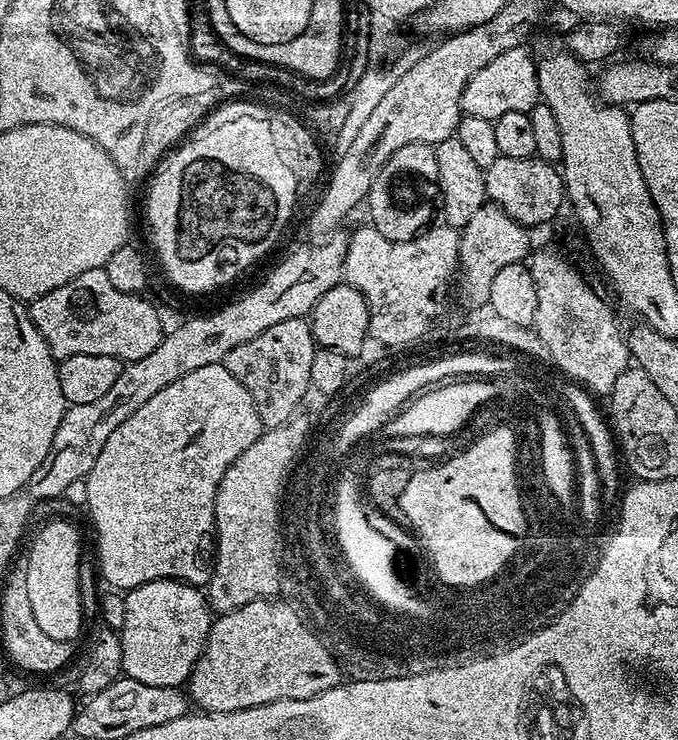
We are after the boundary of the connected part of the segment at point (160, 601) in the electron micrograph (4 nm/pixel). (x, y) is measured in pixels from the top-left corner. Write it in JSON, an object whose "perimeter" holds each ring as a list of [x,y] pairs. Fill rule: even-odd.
{"perimeter":[[[155,580],[127,589],[125,596],[128,597],[124,600],[124,612],[118,629],[122,642],[123,675],[130,680],[146,682],[146,686],[180,688],[187,685],[188,676],[202,654],[214,619],[205,593],[199,587],[184,584],[180,580]]]}

